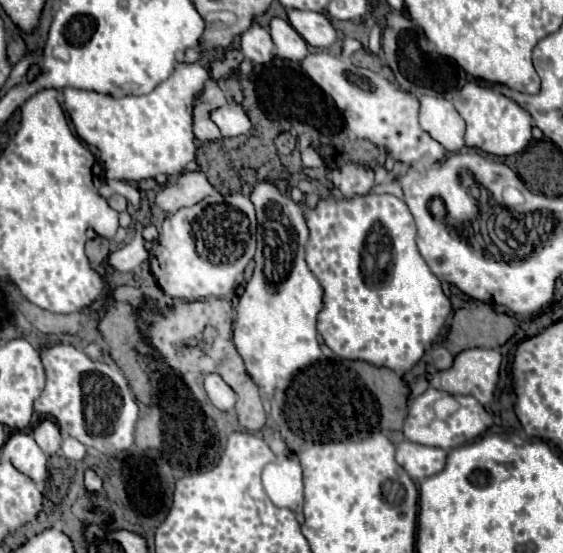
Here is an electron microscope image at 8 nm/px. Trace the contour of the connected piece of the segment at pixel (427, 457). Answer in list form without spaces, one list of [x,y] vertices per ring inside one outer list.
[[[402,440],[396,446],[396,462],[414,478],[424,480],[432,474],[438,474],[446,462],[446,450],[430,448]]]

